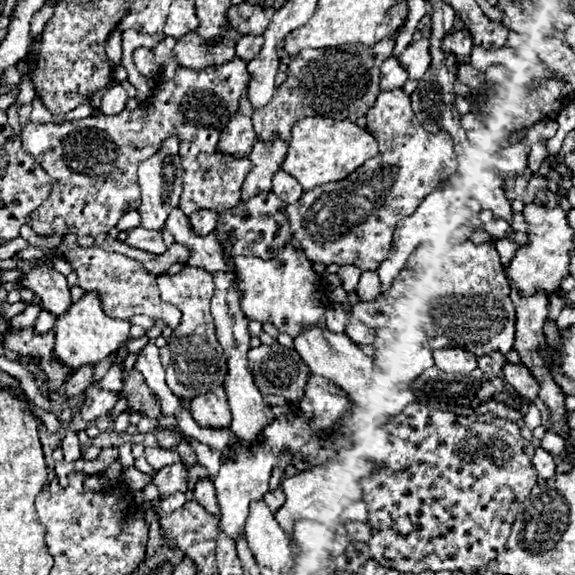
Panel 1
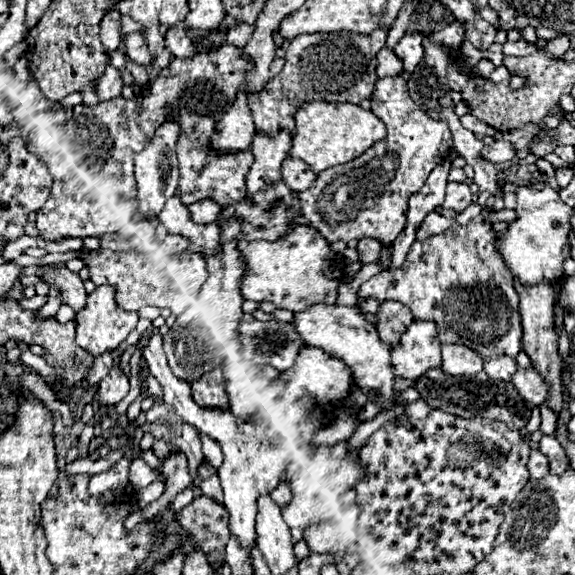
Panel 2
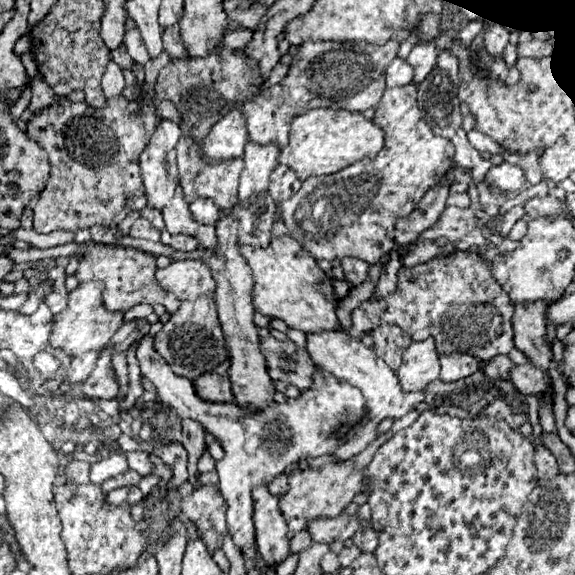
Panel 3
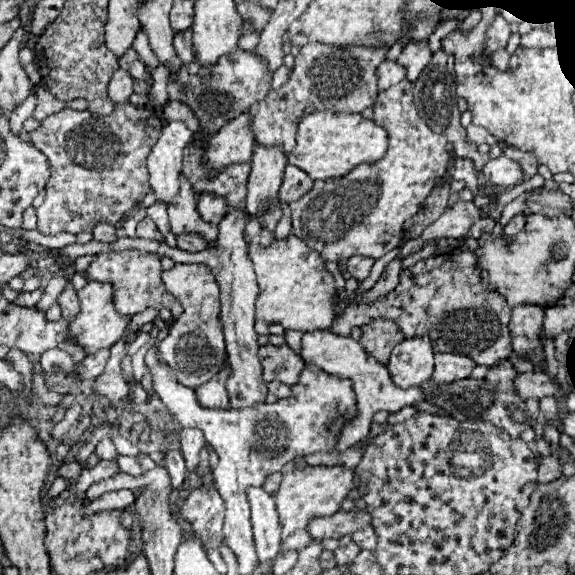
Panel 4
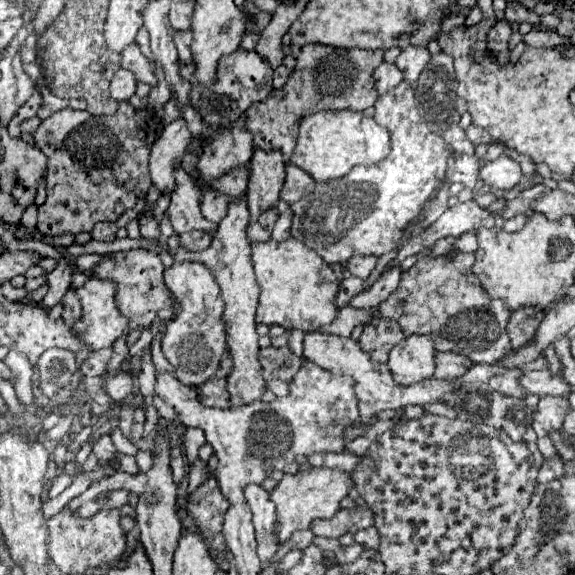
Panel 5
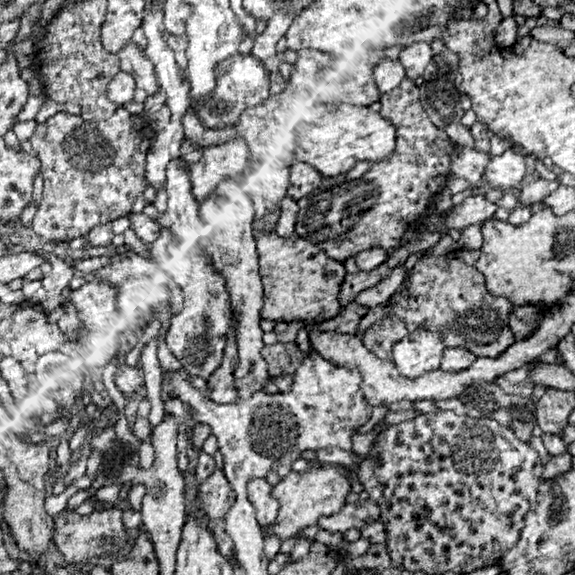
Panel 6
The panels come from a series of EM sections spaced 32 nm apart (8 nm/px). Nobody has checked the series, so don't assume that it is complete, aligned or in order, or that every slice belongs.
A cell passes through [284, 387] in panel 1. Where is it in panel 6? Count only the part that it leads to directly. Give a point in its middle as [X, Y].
[284, 358]

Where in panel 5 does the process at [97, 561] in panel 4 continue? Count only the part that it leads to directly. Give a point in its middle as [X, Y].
[75, 545]

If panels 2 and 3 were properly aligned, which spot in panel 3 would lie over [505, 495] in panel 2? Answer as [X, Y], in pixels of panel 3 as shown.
[515, 498]

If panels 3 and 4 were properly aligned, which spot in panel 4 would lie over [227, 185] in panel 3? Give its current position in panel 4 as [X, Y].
[235, 184]

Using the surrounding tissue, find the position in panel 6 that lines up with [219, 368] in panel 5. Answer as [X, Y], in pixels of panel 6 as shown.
[224, 363]

